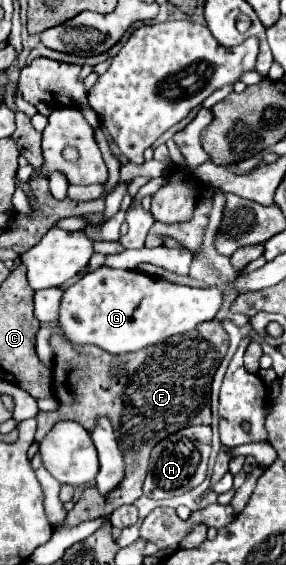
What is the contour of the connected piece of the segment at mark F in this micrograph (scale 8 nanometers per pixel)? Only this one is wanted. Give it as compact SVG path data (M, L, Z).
M211 320L199 324L185 336L173 336L169 342L155 344L125 356L113 356L93 346L73 350L69 344L65 344L65 340L61 340L59 334L53 334L49 344L55 354L53 394L59 402L59 408L53 412L39 412L35 416L35 442L41 442L51 426L59 420L77 420L87 430L91 430L95 428L97 420L105 416L115 428L127 464L127 474L121 488L115 488L109 492L109 496L101 496L97 488L87 488L83 492L83 498L67 512L63 524L59 524L71 528L85 520L111 516L113 510L133 504L137 498L141 498L149 454L153 446L165 436L191 424L211 424L211 380L229 348L229 336L219 322Z

